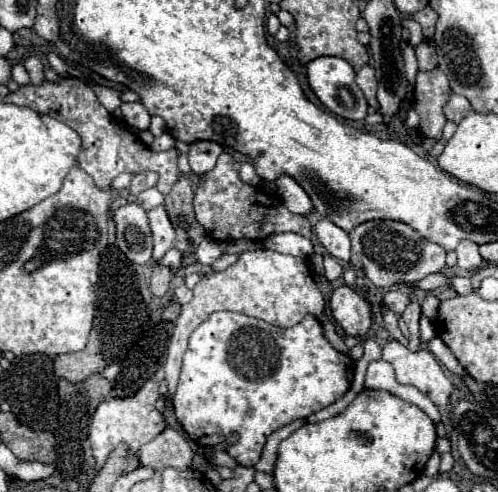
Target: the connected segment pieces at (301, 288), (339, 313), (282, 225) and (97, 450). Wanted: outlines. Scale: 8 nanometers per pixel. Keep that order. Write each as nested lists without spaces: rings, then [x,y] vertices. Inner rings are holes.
[[[258,249],[258,251],[244,251],[238,259],[238,263],[230,265],[228,269],[220,273],[208,273],[200,283],[194,287],[194,297],[190,303],[182,305],[182,313],[176,319],[176,327],[168,345],[164,371],[166,371],[166,383],[168,383],[168,401],[172,401],[172,395],[178,385],[178,375],[182,367],[182,357],[188,345],[190,333],[208,319],[214,311],[236,311],[244,313],[256,319],[262,319],[270,325],[290,329],[298,325],[306,315],[318,317],[326,307],[326,301],[322,293],[318,291],[310,269],[306,261],[282,255],[278,251],[270,249]]]
[[[340,285],[332,291],[330,311],[334,321],[350,337],[364,337],[372,327],[372,305],[360,291]]]
[[[222,153],[218,157],[218,163],[212,171],[204,173],[198,181],[196,193],[194,193],[194,211],[198,223],[206,229],[208,237],[214,241],[234,241],[234,239],[246,239],[246,241],[258,241],[276,235],[276,233],[298,233],[302,237],[312,237],[312,227],[306,217],[294,217],[286,207],[280,203],[278,197],[269,197],[262,193],[258,187],[242,183],[238,177],[238,163],[232,159],[230,153]]]
[[[150,379],[148,383],[144,383],[144,387],[136,395],[126,399],[110,399],[98,405],[88,431],[88,439],[92,443],[92,453],[98,467],[106,463],[110,451],[116,449],[120,443],[126,443],[132,453],[138,453],[140,445],[152,441],[164,429],[164,419],[154,409],[156,399],[158,399],[158,383]]]

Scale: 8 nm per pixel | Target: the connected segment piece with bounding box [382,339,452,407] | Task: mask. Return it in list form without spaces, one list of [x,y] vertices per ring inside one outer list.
[[[392,339],[382,347],[382,359],[394,367],[398,383],[414,385],[438,407],[444,407],[450,401],[452,381],[430,351],[420,349],[412,353],[396,339]]]

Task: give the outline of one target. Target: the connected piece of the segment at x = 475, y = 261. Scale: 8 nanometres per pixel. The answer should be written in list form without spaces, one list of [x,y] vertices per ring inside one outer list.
[[[464,239],[462,243],[458,243],[456,255],[458,255],[458,267],[462,267],[466,271],[474,271],[482,265],[482,257],[480,257],[478,245],[474,241]]]

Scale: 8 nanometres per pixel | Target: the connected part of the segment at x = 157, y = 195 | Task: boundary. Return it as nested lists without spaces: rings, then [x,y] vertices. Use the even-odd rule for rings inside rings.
[[[146,189],[146,191],[136,195],[136,203],[148,211],[148,209],[154,209],[158,205],[164,205],[164,195],[158,189]]]

